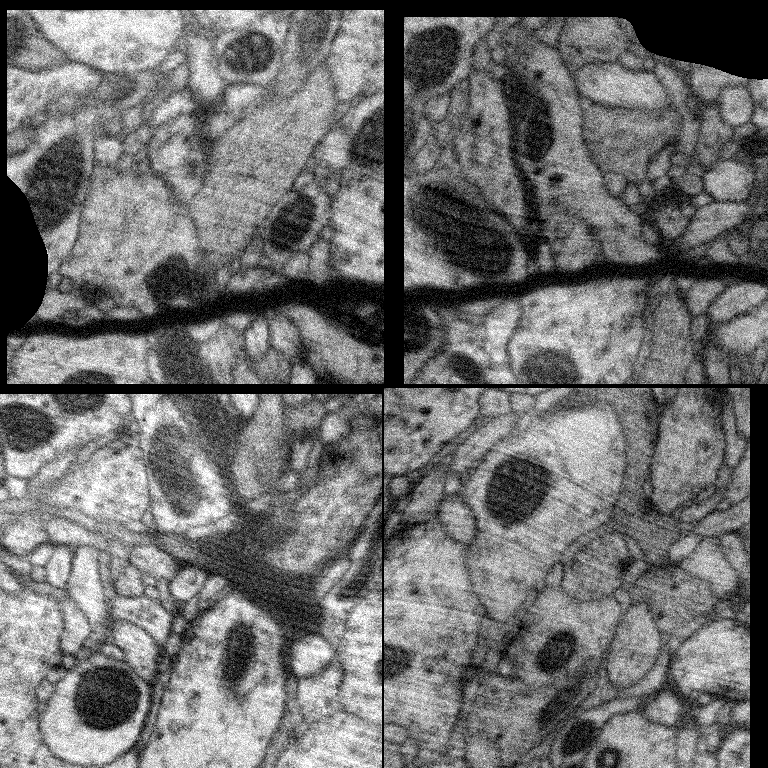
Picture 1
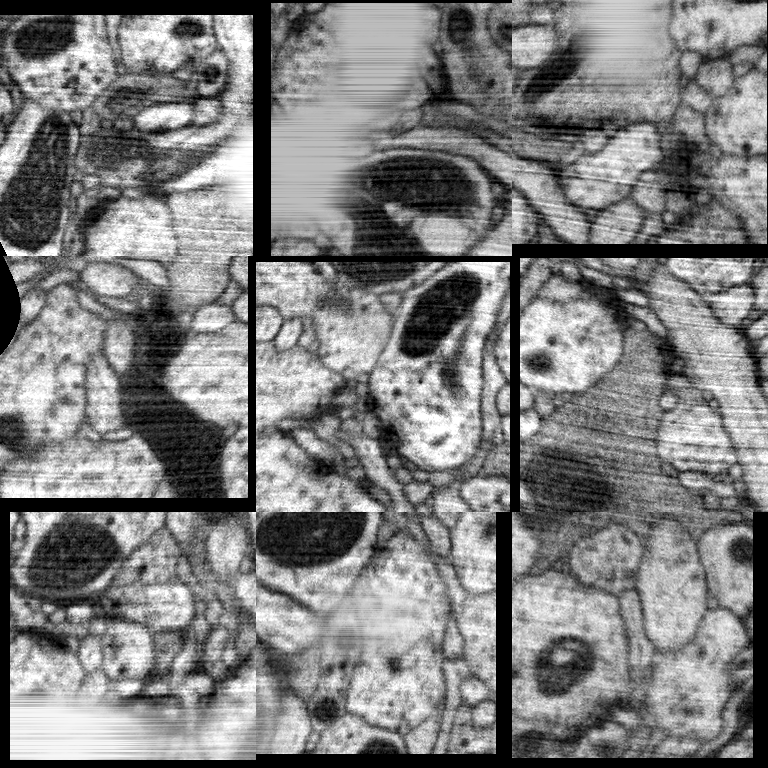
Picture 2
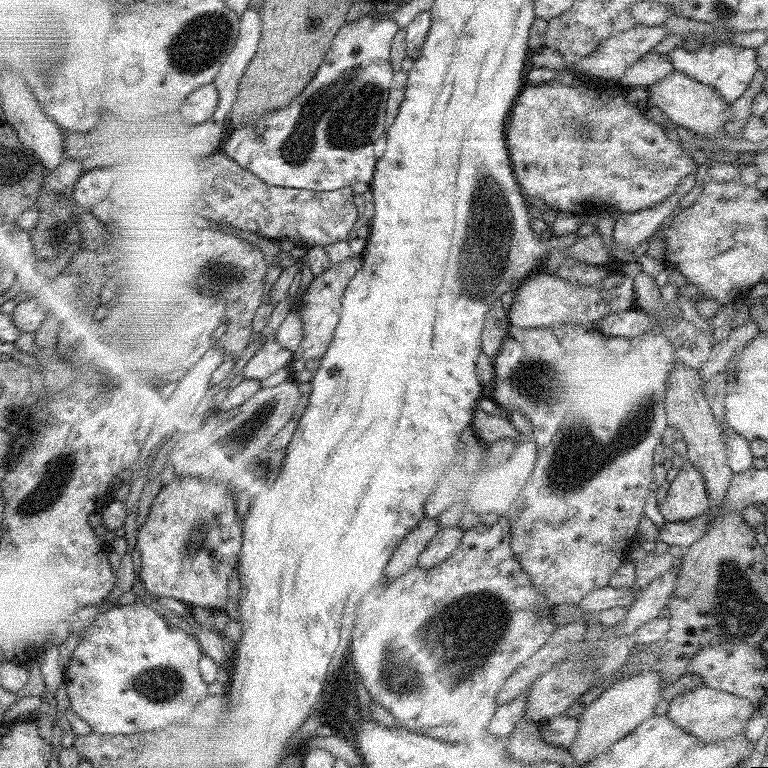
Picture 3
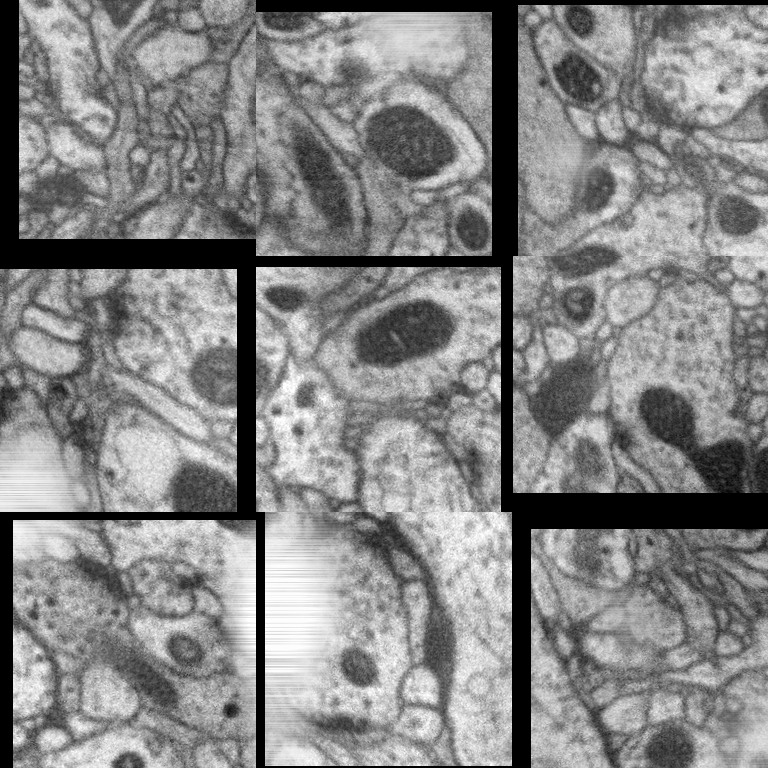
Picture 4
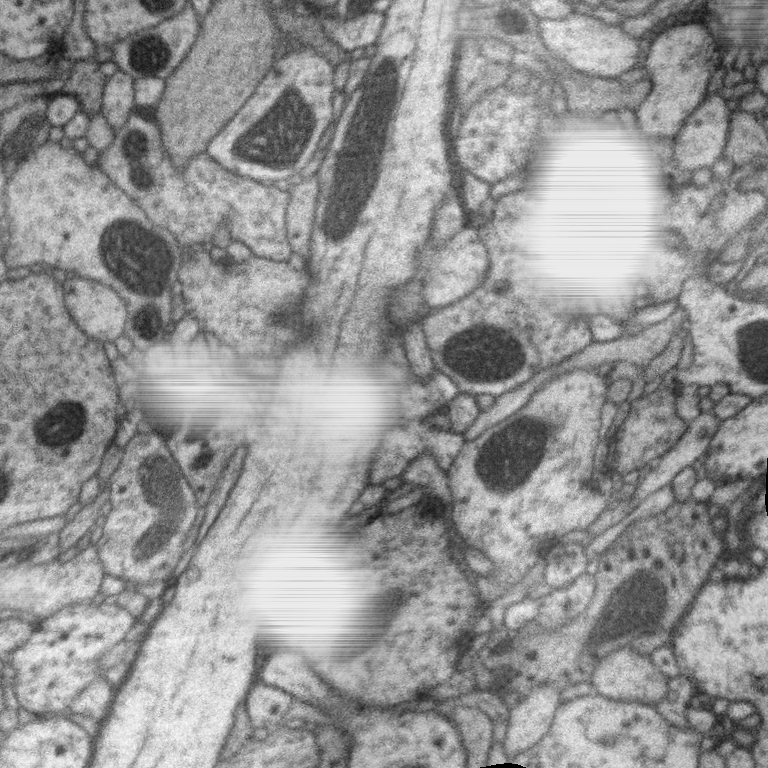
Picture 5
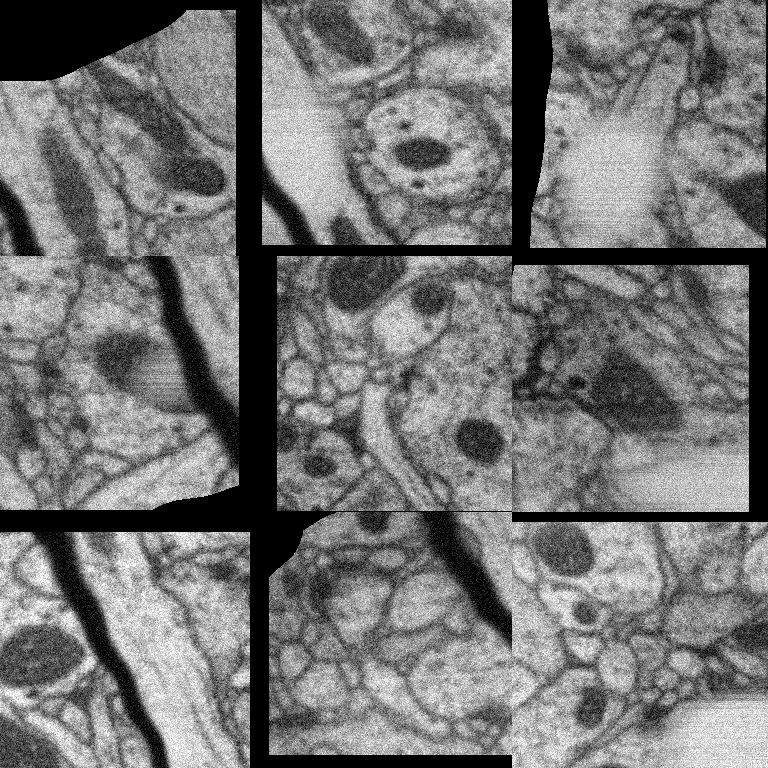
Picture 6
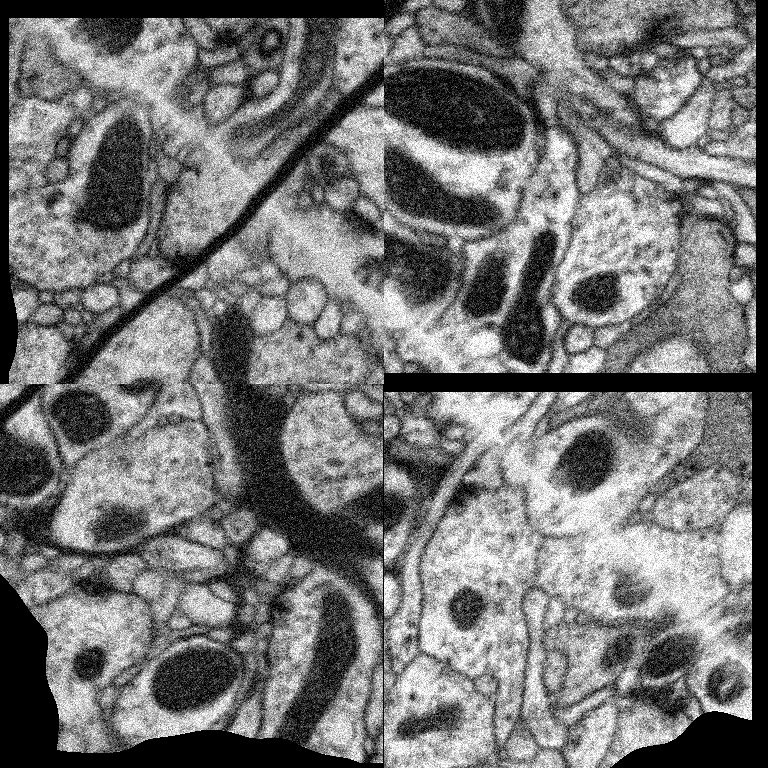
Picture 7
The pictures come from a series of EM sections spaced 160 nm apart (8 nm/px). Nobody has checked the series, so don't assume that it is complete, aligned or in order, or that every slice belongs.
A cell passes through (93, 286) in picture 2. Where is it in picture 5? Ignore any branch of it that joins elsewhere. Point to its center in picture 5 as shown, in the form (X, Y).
(101, 315)

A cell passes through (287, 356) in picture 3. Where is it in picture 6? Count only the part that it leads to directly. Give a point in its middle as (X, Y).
(297, 381)

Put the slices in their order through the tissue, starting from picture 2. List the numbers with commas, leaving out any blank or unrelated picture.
2, 7, 1, 4, 5, 6, 3

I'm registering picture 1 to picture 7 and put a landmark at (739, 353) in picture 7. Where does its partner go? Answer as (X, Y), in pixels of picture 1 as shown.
(646, 455)

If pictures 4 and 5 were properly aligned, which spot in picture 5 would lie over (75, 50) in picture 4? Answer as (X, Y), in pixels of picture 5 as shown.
(687, 40)

